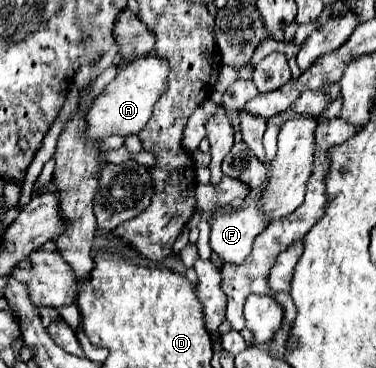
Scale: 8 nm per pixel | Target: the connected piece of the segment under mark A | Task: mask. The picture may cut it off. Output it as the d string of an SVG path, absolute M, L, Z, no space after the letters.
M149 56L143 60L135 60L129 66L121 68L119 74L107 84L99 98L95 98L93 106L87 112L87 136L91 140L103 140L107 136L129 136L139 134L151 118L151 110L157 98L165 92L165 78L169 74L169 66L165 66L163 58Z

